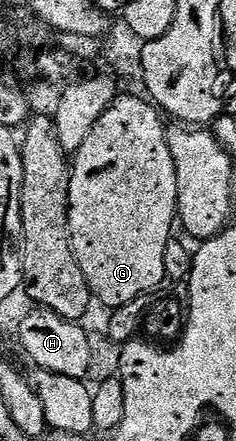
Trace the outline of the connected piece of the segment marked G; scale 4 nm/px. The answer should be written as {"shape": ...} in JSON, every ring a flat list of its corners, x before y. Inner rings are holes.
{"shape":[[125,93,118,96,109,105,107,112,99,116,99,124,95,124,95,128,91,128,91,136,83,140,83,148,79,148,71,158,71,188,69,189,71,248,75,252,75,260,79,260,79,268,83,268,83,276,87,276,87,284,91,288,94,299,98,303,102,302,103,305,109,306,108,308,131,304,136,297,152,295,158,289,156,286,165,278,167,244,174,237,173,226,175,230,177,222,177,177,175,176,175,160,171,158,171,148,167,148,167,136,165,135,167,126,166,123,161,123,162,115,158,107,152,101,141,98,132,98,131,95]]}

